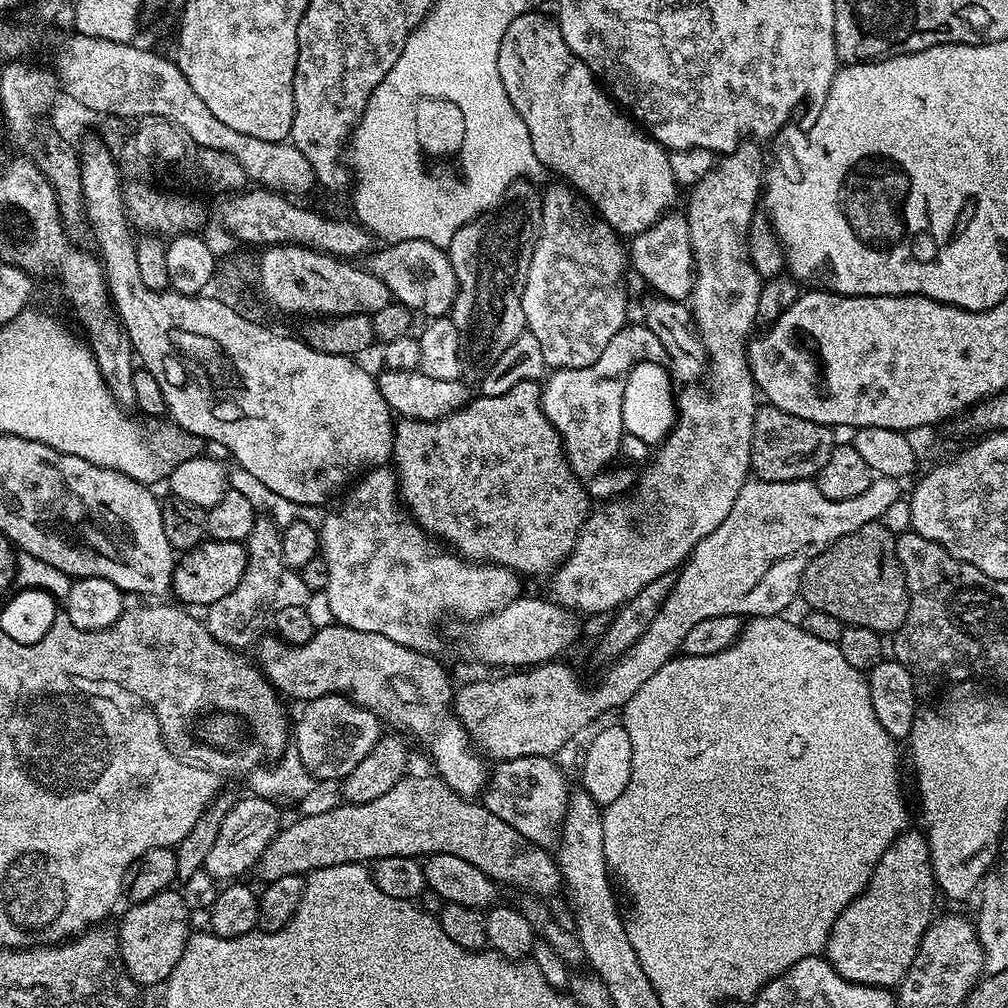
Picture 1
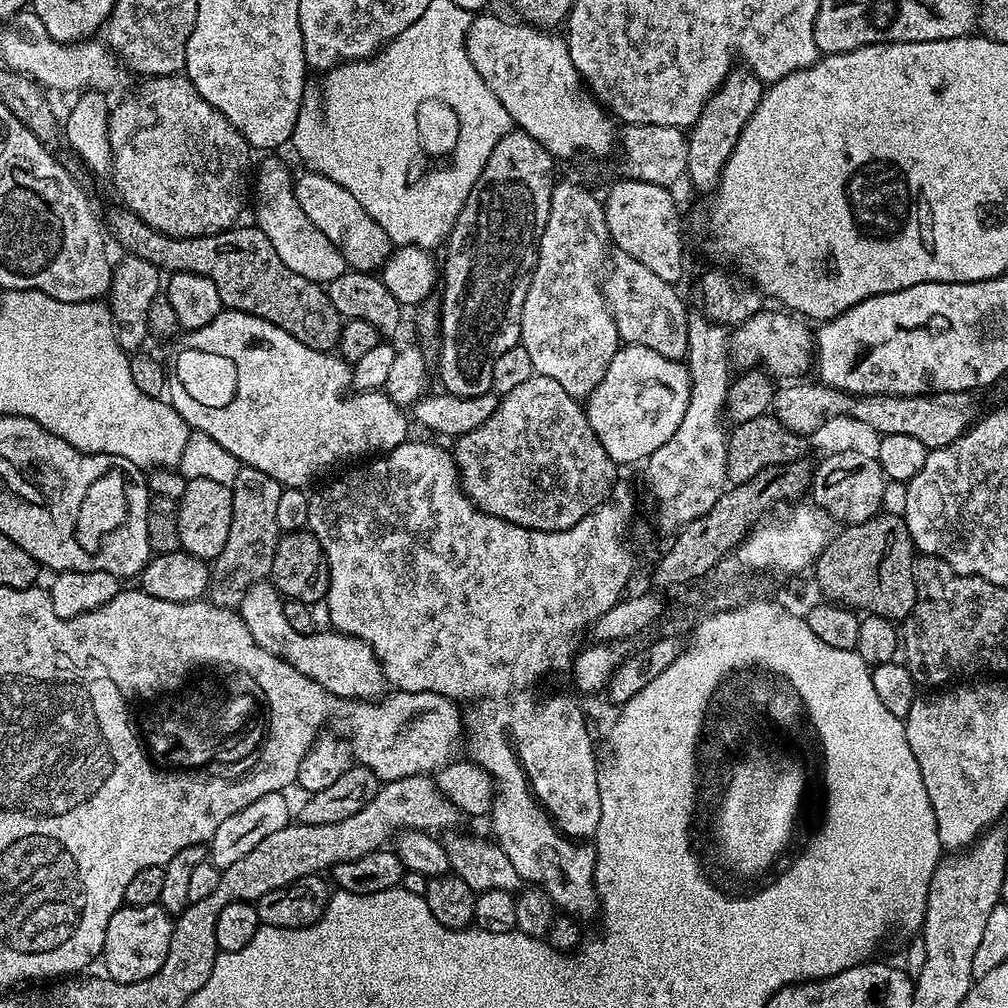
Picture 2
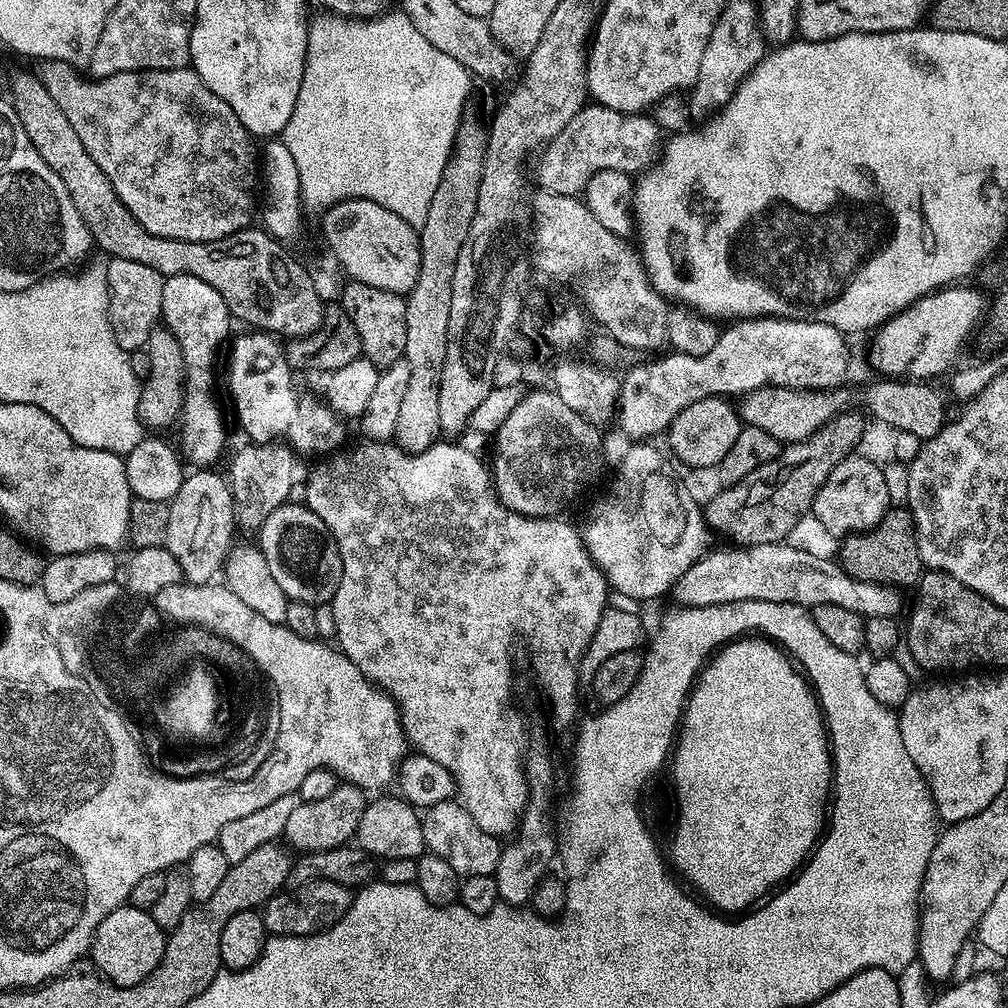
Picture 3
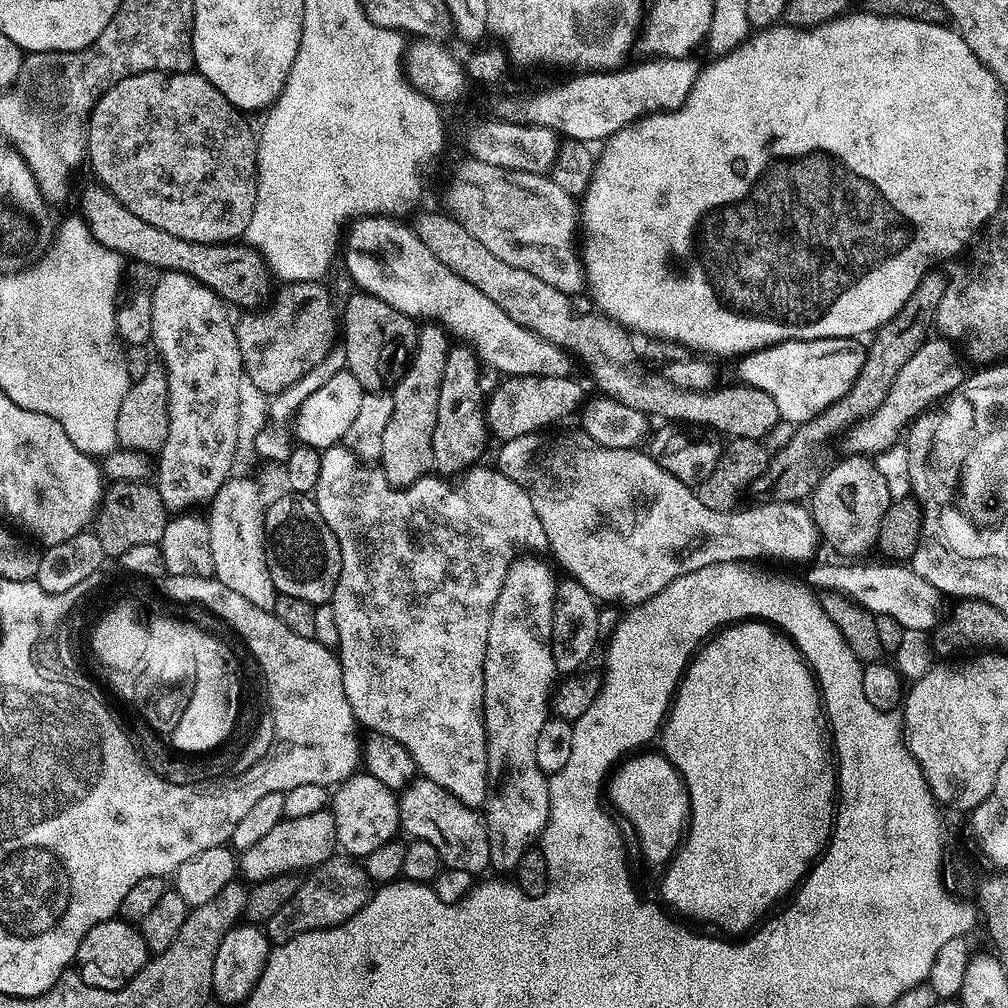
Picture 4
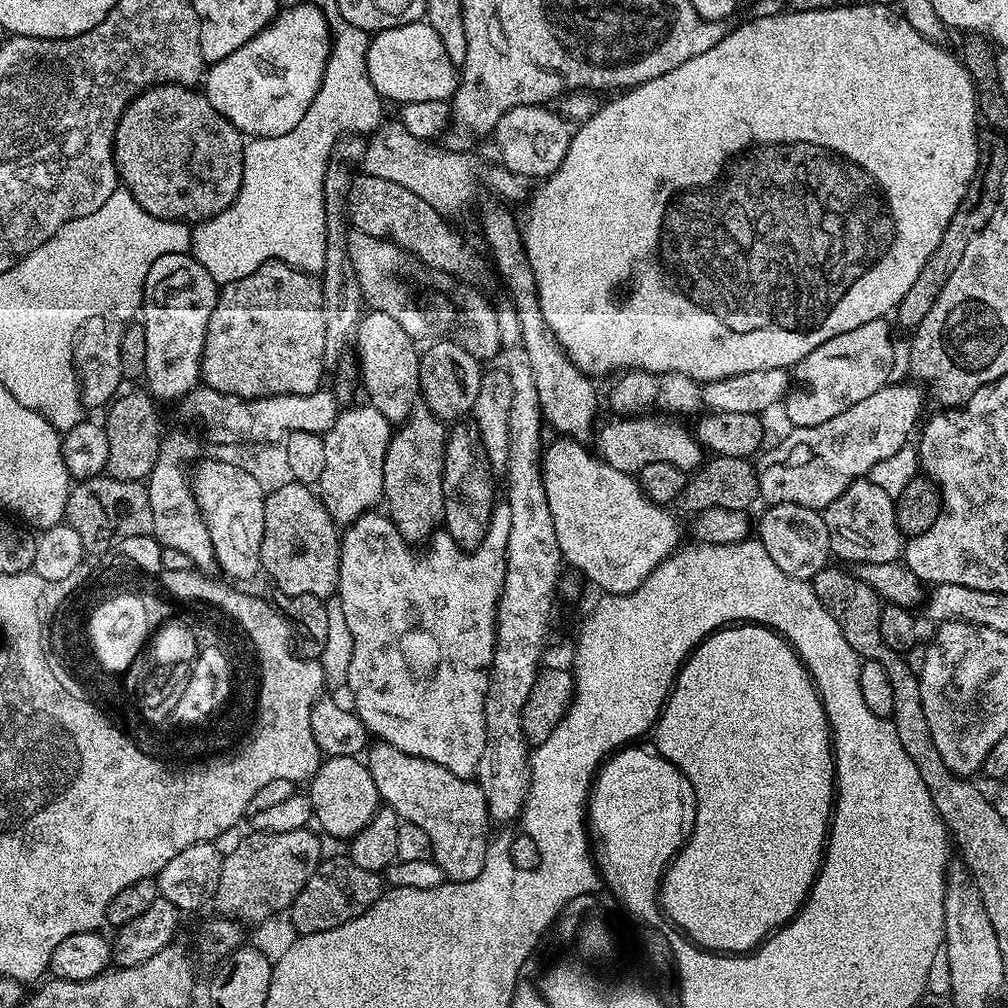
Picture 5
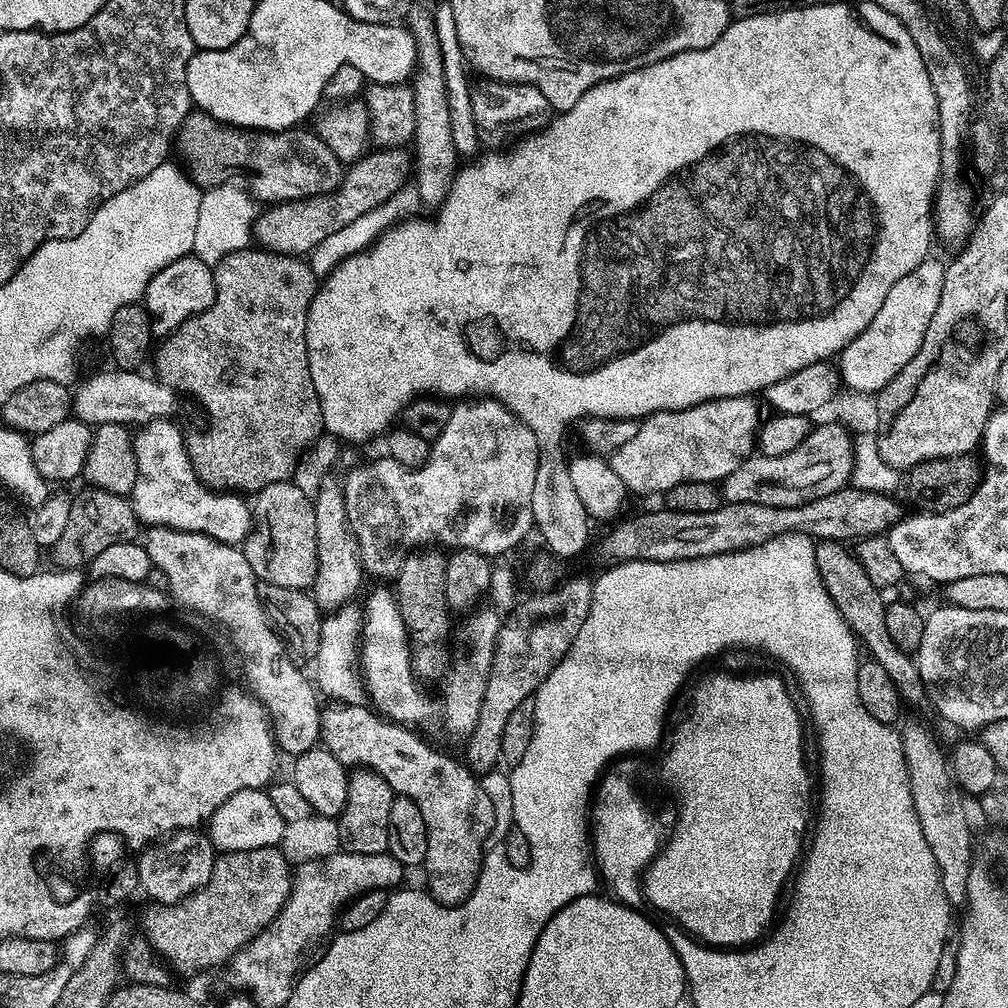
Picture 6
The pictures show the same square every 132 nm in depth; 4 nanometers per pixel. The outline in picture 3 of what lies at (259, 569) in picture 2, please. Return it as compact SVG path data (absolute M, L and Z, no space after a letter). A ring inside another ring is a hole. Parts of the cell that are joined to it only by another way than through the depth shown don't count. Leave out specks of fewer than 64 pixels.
M280 440L252 442L237 452L228 478L241 525L258 528L278 506L289 501L290 490L307 481L308 468L297 459L295 449Z

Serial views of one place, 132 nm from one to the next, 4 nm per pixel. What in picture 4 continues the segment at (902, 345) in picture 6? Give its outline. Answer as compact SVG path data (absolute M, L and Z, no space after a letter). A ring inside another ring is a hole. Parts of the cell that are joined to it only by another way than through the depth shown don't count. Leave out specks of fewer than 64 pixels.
M843 336L842 338L818 338L817 340L783 340L781 344L772 344L769 348L760 348L756 352L739 357L736 372L743 383L754 386L758 390L766 390L770 398L774 398L774 406L778 406L778 414L786 425L799 426L810 418L822 414L838 398L842 398L854 386L858 374L862 370L865 345L859 339Z

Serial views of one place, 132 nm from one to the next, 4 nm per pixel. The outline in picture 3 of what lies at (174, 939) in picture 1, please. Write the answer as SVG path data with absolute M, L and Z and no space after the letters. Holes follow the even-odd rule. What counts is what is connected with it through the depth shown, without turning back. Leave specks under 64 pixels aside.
M121 906L106 914L92 936L90 963L109 984L129 988L145 980L162 962L166 932L154 922L151 911L146 908Z

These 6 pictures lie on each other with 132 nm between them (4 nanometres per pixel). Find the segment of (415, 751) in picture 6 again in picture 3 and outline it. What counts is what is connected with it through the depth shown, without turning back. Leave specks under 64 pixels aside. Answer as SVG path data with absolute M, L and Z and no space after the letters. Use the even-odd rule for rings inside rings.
M455 799L438 802L423 813L422 823L425 849L446 858L461 878L478 874L490 876L495 873L502 851L501 841L489 832L484 832L482 826L478 826L478 822L470 818L463 804Z

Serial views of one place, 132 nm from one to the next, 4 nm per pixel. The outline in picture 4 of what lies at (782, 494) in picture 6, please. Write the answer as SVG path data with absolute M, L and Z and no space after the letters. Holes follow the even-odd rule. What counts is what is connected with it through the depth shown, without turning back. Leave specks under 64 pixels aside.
M942 338L927 340L918 354L914 354L914 358L910 358L910 362L898 370L898 378L894 378L882 404L843 433L847 451L852 454L879 454L888 450L901 439L902 433L917 416L943 401L964 381L966 375L966 369L960 365L954 351L953 345Z

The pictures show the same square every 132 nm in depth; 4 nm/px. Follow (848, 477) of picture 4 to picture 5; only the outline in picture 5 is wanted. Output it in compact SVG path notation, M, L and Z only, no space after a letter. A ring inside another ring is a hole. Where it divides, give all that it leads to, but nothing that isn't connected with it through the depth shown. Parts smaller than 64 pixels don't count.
M869 478L856 480L834 502L823 509L823 518L829 531L828 547L831 555L840 560L849 560L849 565L855 566L860 563L894 563L902 556L902 533L896 521L896 502L886 490L876 486Z

